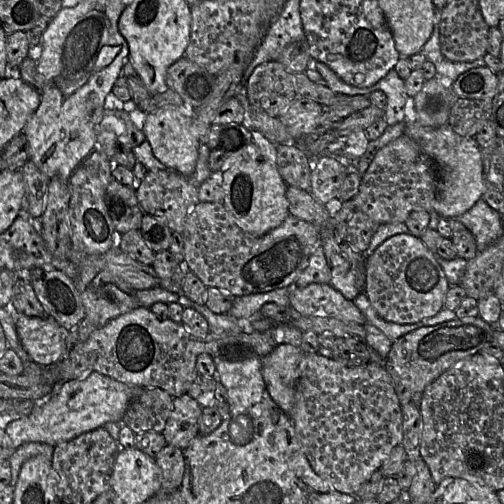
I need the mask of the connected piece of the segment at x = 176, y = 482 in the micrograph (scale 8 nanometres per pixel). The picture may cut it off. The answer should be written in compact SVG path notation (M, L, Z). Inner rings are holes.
M167 444L156 457L156 462L162 472L162 489L180 489L185 472L184 450Z

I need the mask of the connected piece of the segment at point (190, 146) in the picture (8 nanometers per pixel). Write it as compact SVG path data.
M166 105L142 117L142 130L154 156L167 167L184 177L190 177L196 168L199 144L191 132L192 114L184 106Z

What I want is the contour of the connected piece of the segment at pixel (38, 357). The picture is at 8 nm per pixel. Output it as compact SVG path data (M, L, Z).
M17 313L15 329L29 357L43 367L59 363L68 352L68 331L50 316L34 318Z

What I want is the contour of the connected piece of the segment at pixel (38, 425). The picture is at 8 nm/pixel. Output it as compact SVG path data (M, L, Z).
M93 372L83 378L61 383L29 414L10 422L5 432L13 446L29 442L42 442L56 446L79 435L104 427L108 422L122 422L123 416L137 392L125 383Z

